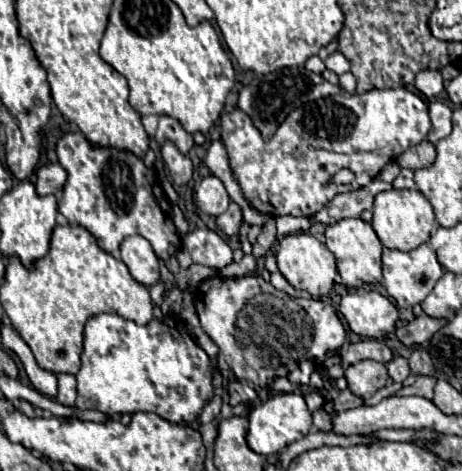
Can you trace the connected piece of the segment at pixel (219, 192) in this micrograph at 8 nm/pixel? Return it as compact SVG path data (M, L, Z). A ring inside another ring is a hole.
M214 175L204 177L198 187L198 193L196 193L196 205L200 211L214 215L214 217L224 213L230 205L230 197L226 193L224 183Z

